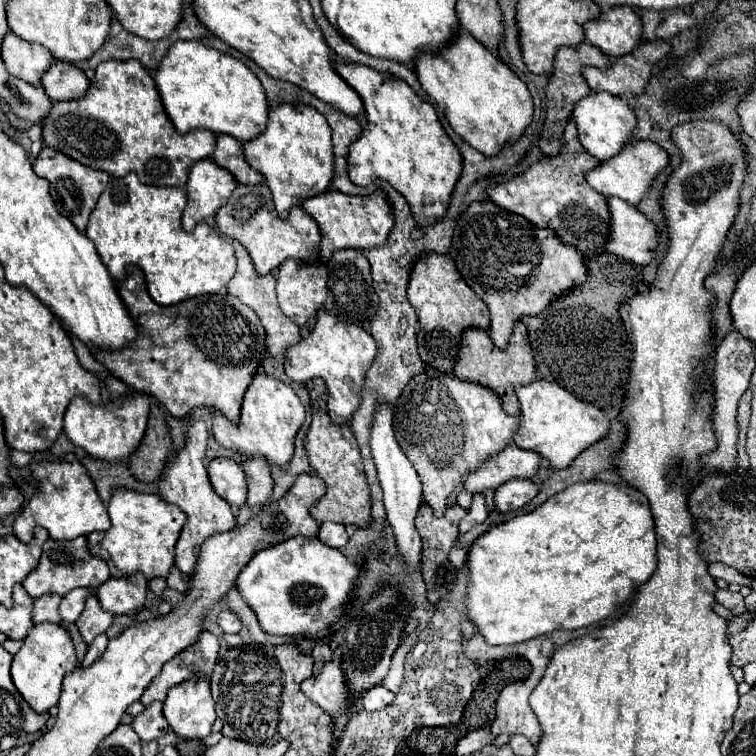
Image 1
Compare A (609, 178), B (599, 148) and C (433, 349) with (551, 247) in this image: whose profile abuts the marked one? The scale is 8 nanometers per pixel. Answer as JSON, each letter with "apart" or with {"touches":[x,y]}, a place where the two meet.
{"A":"apart","B":"apart","C":{"touches":[472,289]}}

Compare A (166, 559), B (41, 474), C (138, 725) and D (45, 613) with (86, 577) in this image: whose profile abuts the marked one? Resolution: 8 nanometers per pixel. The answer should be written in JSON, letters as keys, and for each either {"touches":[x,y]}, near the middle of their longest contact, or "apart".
{"A":{"touches":[98,557]},"B":{"touches":[66,538]},"C":"apart","D":{"touches":[47,593]}}

